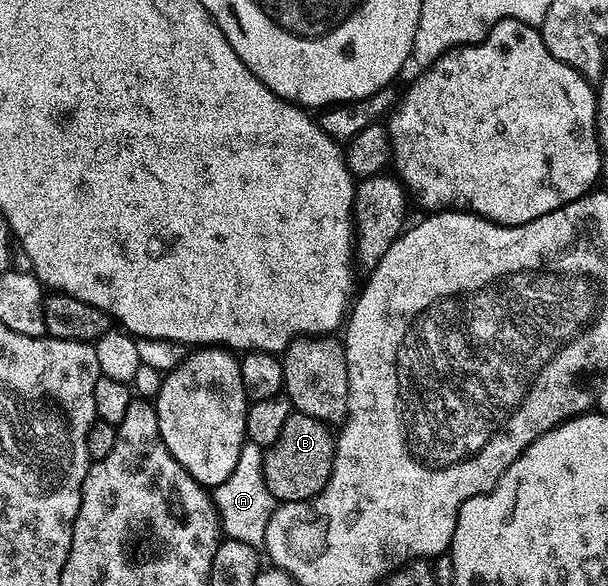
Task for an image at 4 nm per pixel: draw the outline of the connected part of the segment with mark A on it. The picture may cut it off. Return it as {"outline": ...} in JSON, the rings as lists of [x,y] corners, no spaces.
{"outline":[[[246,444],[240,451],[240,460],[232,470],[232,475],[224,483],[213,486],[212,500],[218,510],[218,520],[223,534],[231,541],[248,543],[255,547],[265,546],[268,521],[272,519],[276,502],[264,483],[262,474],[262,455],[260,445]]]}

